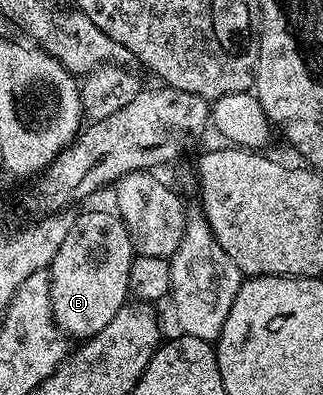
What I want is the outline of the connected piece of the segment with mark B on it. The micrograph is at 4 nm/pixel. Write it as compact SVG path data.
M109 212L78 215L47 269L53 320L66 337L78 336L81 342L99 334L131 296L129 274L135 253L125 223Z

